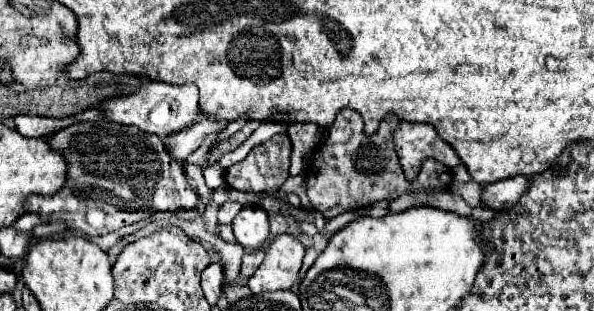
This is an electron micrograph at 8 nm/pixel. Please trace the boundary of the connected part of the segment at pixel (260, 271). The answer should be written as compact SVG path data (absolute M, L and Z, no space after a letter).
M277 234L265 250L265 260L249 278L247 286L253 294L265 290L289 290L301 270L305 256L303 244L291 234Z

